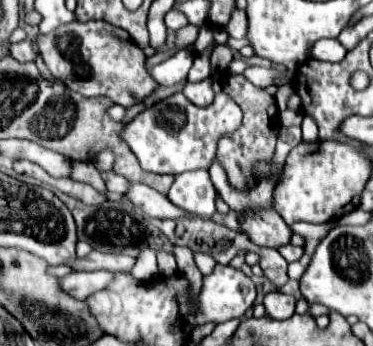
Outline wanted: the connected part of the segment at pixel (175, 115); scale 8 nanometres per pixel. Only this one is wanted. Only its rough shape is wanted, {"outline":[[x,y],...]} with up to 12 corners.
{"outline":[[221,91],[207,109],[177,93],[123,139],[151,173],[207,169],[239,127]]}

